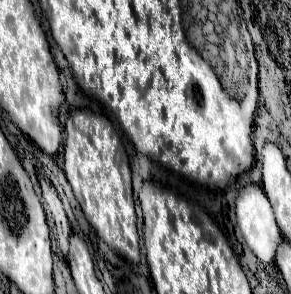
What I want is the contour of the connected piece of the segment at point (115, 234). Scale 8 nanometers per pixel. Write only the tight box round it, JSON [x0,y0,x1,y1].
[63,110,139,262]

